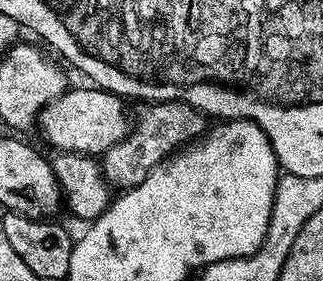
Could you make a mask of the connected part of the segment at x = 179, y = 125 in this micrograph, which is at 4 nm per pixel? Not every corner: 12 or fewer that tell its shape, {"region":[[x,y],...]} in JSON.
{"region":[[145,102],[102,156],[116,189],[137,187],[203,136],[189,103]]}

